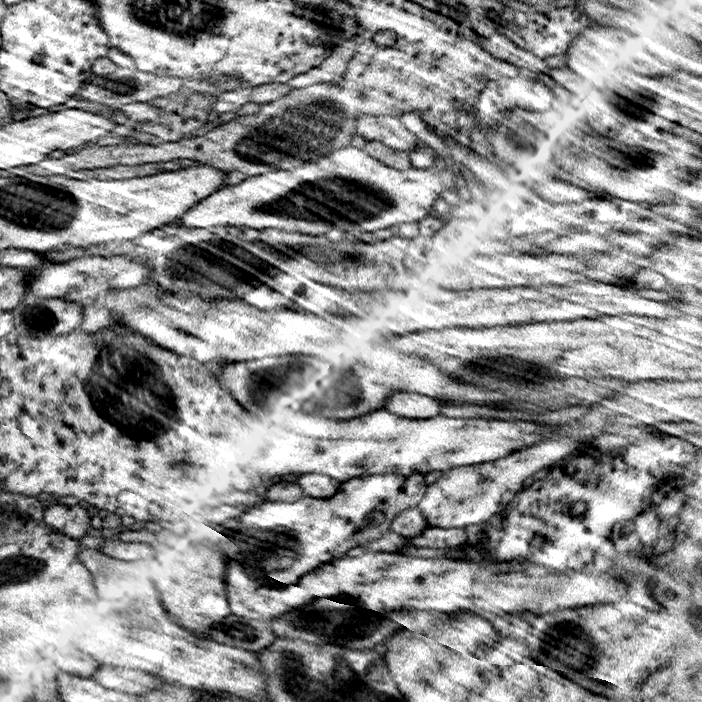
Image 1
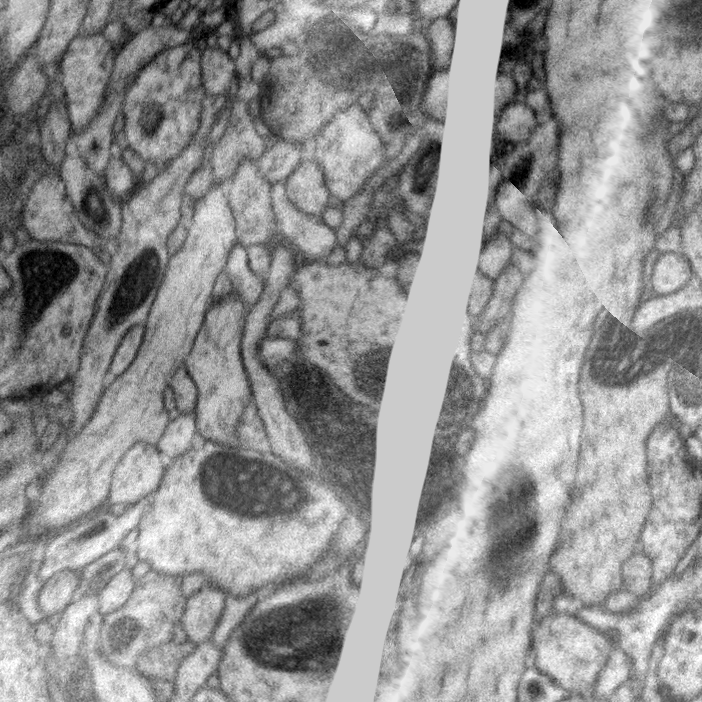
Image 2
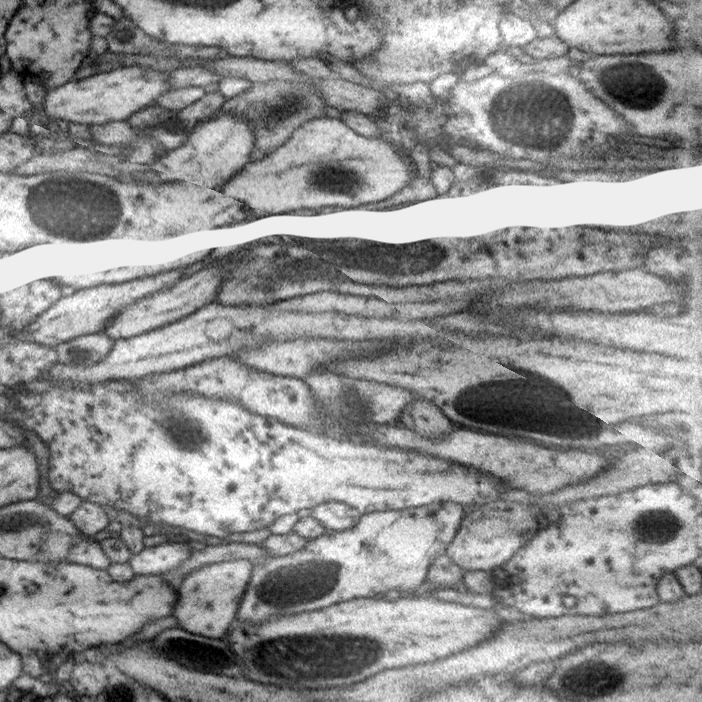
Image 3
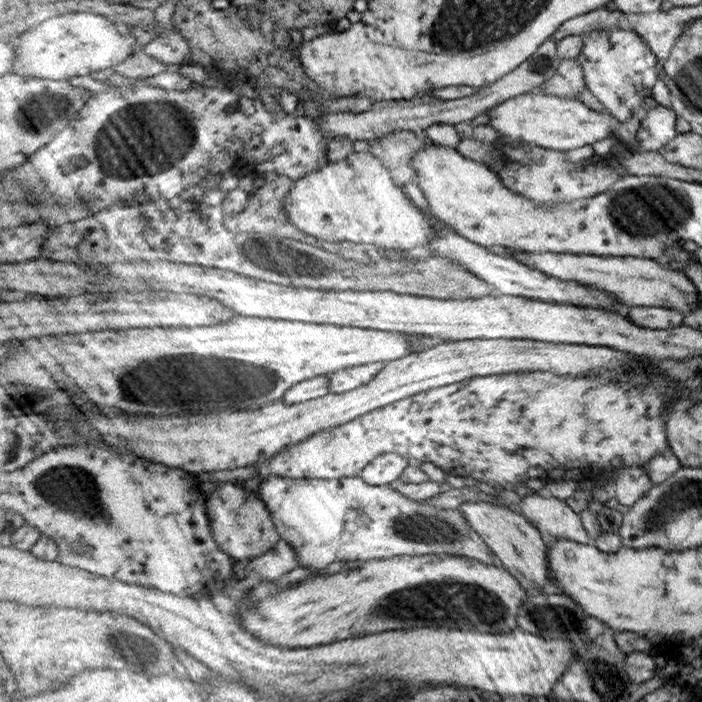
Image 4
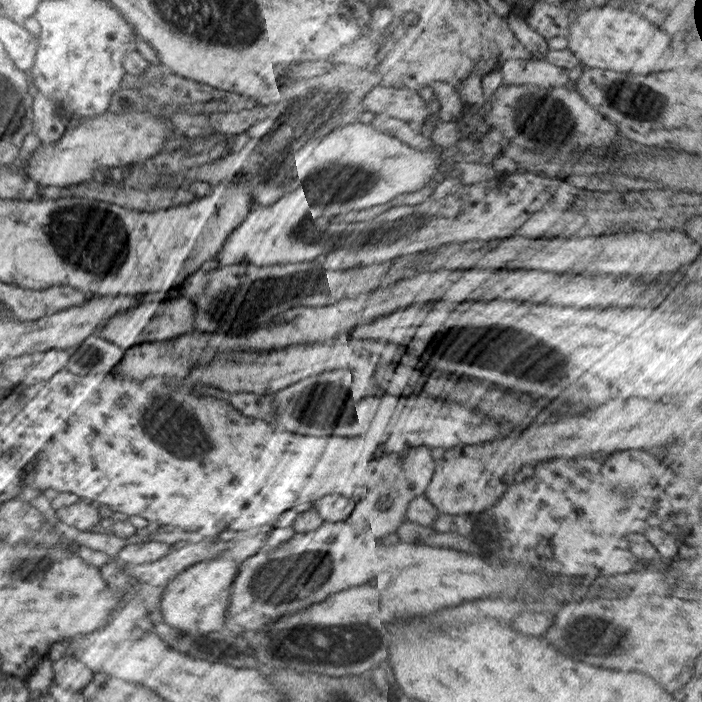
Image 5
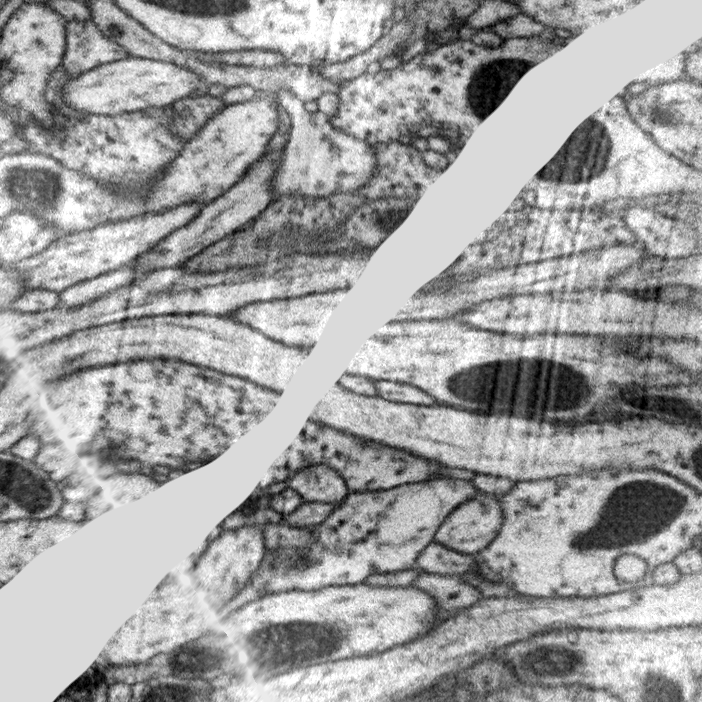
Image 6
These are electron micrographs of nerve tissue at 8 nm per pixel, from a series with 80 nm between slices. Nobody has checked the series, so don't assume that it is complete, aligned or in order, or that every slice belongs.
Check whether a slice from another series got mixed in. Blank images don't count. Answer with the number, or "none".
2

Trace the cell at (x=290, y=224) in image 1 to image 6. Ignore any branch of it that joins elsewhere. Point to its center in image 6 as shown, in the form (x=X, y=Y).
(x=315, y=161)

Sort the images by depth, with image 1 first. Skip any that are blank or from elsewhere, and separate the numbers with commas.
1, 5, 3, 4, 6

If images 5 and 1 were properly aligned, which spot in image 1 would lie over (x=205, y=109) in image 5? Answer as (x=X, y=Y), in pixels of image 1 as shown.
(x=176, y=98)

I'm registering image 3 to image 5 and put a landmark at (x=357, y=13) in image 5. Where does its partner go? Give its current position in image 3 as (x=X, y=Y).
(x=323, y=11)

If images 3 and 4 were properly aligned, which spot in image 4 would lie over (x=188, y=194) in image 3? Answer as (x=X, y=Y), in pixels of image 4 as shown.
(x=530, y=209)

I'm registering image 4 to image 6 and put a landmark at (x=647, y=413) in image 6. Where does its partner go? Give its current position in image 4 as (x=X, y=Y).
(x=62, y=403)

